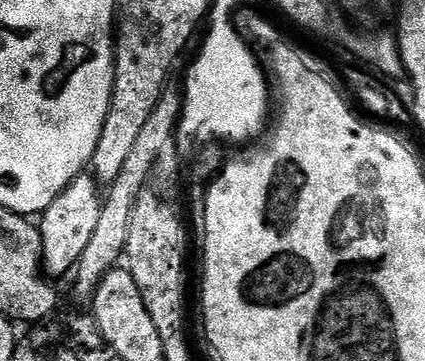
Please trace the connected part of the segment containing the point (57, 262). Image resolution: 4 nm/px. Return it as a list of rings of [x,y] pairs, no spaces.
[[[83,172],[71,180],[56,200],[52,200],[47,210],[42,211],[42,268],[51,279],[59,280],[69,270],[71,273],[77,267],[80,256],[84,256],[84,248],[88,248],[88,240],[92,240],[92,232],[96,232],[102,211],[104,198],[101,193],[98,195],[98,189],[99,183],[89,173]]]

